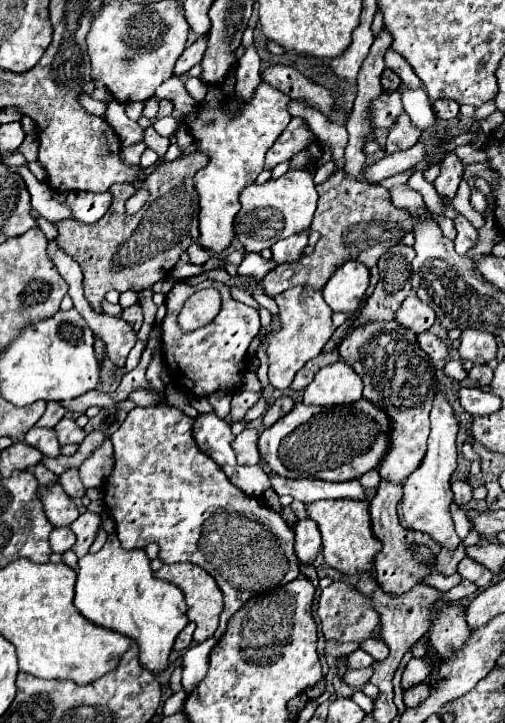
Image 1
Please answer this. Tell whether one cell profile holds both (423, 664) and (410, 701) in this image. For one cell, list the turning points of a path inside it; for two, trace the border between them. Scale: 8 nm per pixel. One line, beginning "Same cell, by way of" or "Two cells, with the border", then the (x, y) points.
Two cells, with the border (404, 689), (408, 689), (408, 686), (411, 686), (412, 684), (417, 684), (418, 682), (428, 682)

